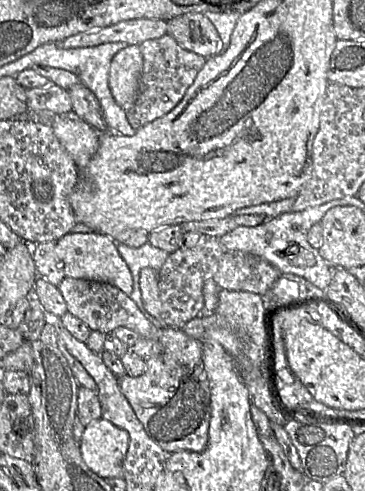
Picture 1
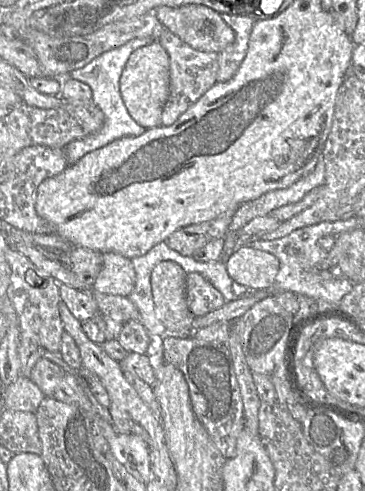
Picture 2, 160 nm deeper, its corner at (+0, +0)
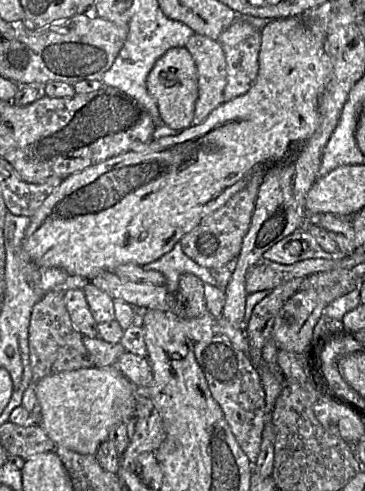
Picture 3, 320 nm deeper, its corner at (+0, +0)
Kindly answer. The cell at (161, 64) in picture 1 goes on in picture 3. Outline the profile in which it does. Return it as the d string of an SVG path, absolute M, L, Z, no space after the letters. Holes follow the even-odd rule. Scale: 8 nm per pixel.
M193 35L185 48L197 68L198 98L192 120L192 124L197 125L224 102L226 59L219 42L207 36Z

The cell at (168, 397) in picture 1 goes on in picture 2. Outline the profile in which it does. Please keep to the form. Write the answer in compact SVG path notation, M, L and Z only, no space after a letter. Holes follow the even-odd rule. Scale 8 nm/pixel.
M166 335L153 344L152 350L156 347L159 348L162 357L166 362L174 365L183 373L188 385L193 413L204 426L217 449L226 459L234 457L236 453L237 438L244 429L245 424L243 401L228 344L206 342L192 336L178 337Z

